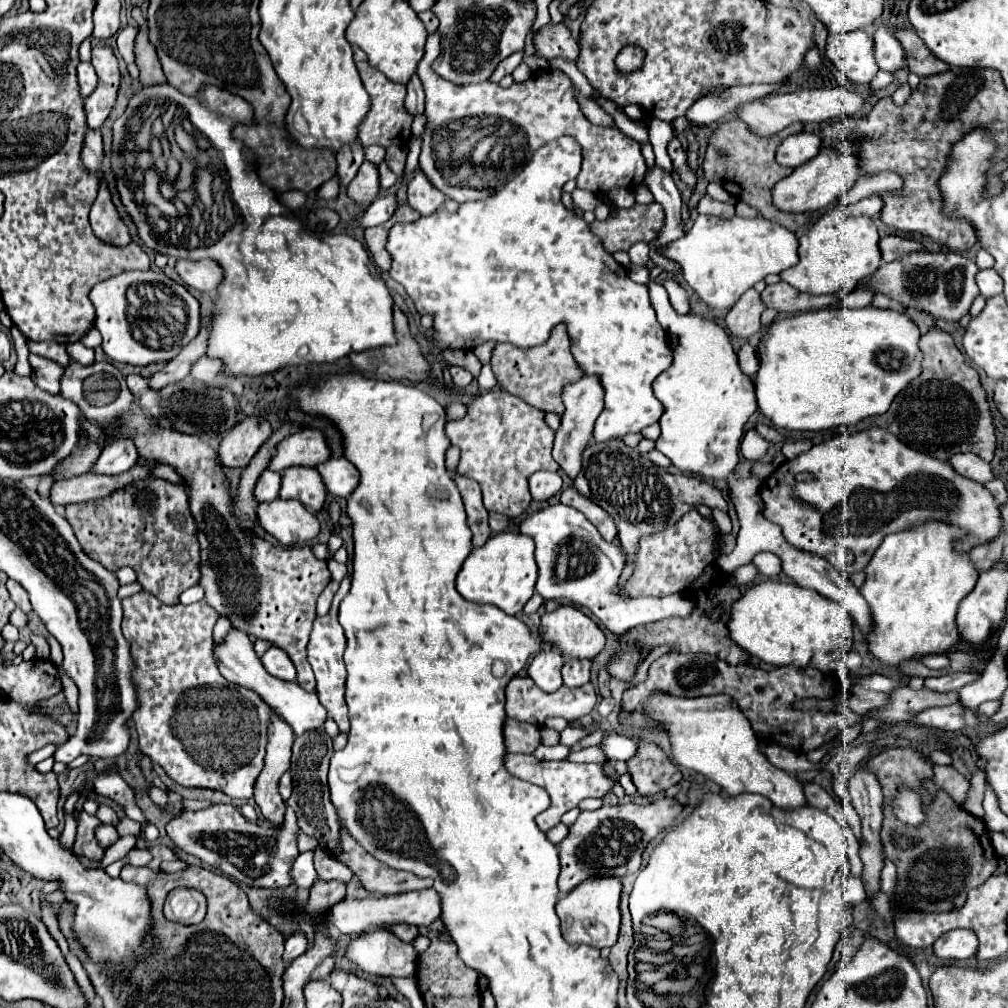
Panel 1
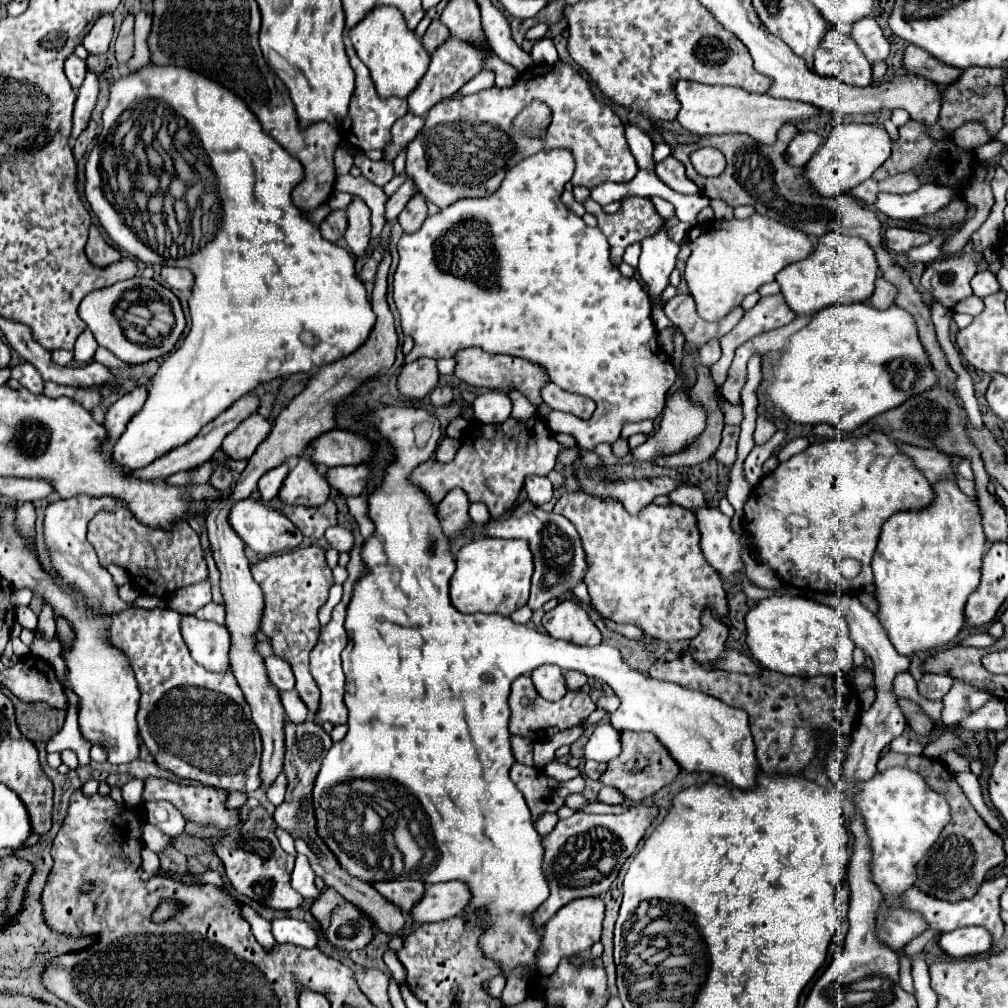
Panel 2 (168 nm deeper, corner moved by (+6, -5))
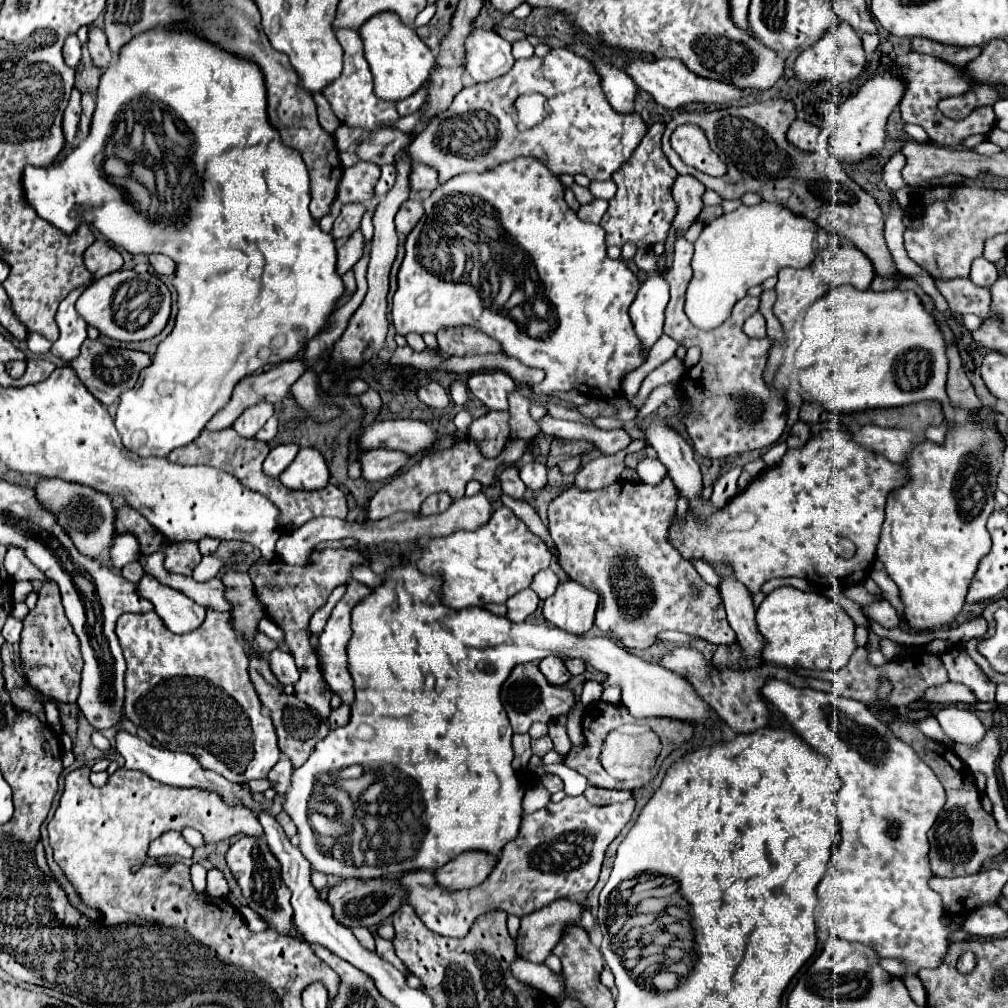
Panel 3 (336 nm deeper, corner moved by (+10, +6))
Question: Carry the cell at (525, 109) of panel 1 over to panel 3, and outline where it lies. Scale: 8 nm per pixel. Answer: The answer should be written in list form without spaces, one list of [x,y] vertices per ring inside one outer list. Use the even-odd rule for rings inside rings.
[[[563,47],[551,49],[545,57],[533,55],[521,59],[503,77],[465,87],[455,95],[447,111],[431,117],[417,133],[415,141],[407,147],[407,155],[413,161],[433,167],[439,175],[439,185],[461,173],[491,171],[499,163],[521,155],[545,159],[557,175],[583,173],[589,179],[605,181],[631,159],[645,131],[647,127],[637,113],[629,119],[613,113],[593,65]],[[533,59],[543,59],[545,63]],[[531,91],[547,97],[549,115],[537,127],[517,131],[513,103],[521,93]]]

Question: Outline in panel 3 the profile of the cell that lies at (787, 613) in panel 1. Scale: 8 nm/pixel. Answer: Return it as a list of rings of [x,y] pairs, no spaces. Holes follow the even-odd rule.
[[[779,587],[771,591],[757,609],[755,623],[765,639],[761,649],[763,661],[781,667],[807,667],[829,670],[833,657],[845,665],[855,651],[855,623],[853,619],[829,597],[817,593],[805,593],[795,587]]]

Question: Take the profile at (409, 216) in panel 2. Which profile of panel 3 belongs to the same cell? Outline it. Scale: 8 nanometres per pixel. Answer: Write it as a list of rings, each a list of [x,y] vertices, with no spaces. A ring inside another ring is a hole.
[[[409,197],[401,207],[399,207],[399,213],[395,217],[395,225],[397,225],[397,231],[407,235],[411,233],[411,229],[419,223],[419,219],[423,217],[423,201],[417,199],[417,197]]]

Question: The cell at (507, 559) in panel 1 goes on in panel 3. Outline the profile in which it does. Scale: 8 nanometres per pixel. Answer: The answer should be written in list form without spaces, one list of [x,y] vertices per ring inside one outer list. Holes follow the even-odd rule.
[[[507,507],[493,511],[485,527],[477,531],[451,533],[449,537],[433,539],[425,545],[417,567],[427,575],[443,575],[443,599],[453,609],[465,609],[487,603],[507,603],[509,597],[529,587],[533,575],[547,569],[551,553],[547,545],[533,535],[527,525]]]

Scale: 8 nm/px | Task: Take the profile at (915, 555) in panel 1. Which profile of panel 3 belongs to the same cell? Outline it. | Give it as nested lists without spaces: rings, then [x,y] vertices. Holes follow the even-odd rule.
[[[983,407],[981,423],[967,419],[965,425],[947,433],[943,445],[935,445],[931,441],[921,443],[907,461],[907,469],[911,473],[909,485],[895,489],[887,497],[877,559],[883,563],[887,575],[897,583],[905,607],[903,619],[915,631],[941,629],[959,615],[977,565],[991,549],[991,537],[985,523],[995,509],[993,493],[997,489],[997,473],[1001,469],[1003,455],[1003,439],[993,427],[993,415],[993,411]]]

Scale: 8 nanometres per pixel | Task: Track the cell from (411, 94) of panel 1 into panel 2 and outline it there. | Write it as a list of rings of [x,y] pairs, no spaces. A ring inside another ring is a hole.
[[[405,114],[401,120],[397,120],[391,128],[391,142],[383,150],[383,160],[393,162],[397,158],[397,154],[417,136],[417,132],[421,128],[423,128],[423,118],[421,116]]]

